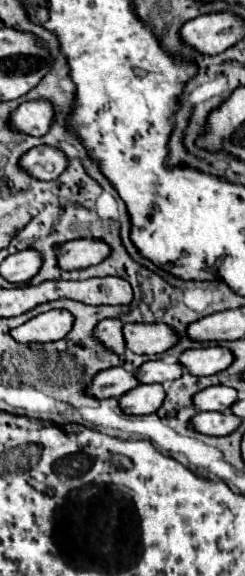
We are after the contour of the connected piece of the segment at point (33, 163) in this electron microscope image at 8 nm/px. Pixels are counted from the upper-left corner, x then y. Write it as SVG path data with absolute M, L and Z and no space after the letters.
M36 146L24 158L20 158L24 170L38 180L56 180L68 168L68 156L54 146Z

